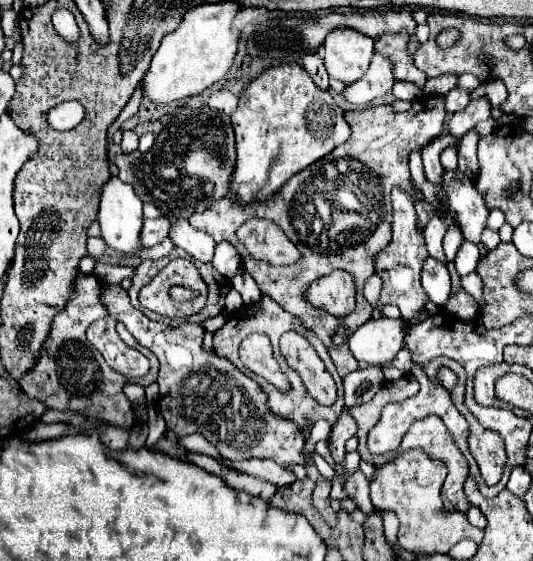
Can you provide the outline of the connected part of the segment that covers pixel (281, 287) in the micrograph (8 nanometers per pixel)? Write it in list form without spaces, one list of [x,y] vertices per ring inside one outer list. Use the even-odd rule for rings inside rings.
[[[424,96],[414,102],[412,110],[408,112],[394,112],[390,104],[374,106],[370,110],[352,110],[346,112],[344,118],[352,130],[350,140],[334,148],[332,154],[324,156],[322,160],[310,164],[296,176],[292,176],[286,186],[268,202],[268,204],[248,204],[248,206],[232,206],[228,200],[222,198],[212,204],[202,214],[192,214],[188,218],[190,226],[210,234],[216,242],[228,240],[232,242],[242,258],[242,268],[254,276],[260,290],[276,300],[286,312],[298,316],[302,324],[312,330],[318,340],[324,342],[332,362],[340,376],[346,376],[358,368],[358,360],[352,358],[348,344],[332,346],[332,334],[344,326],[348,334],[352,334],[358,326],[362,326],[372,316],[372,306],[362,296],[362,286],[368,276],[374,274],[374,258],[380,248],[388,246],[392,238],[392,202],[390,192],[394,186],[402,188],[412,200],[416,198],[410,186],[410,170],[408,170],[408,156],[414,150],[422,150],[430,144],[436,136],[440,136],[444,128],[444,96]],[[340,188],[340,192],[350,192],[354,196],[354,212],[336,210],[332,208],[332,192]],[[320,214],[332,214],[332,224],[326,224]],[[250,218],[266,218],[278,224],[284,234],[296,244],[302,252],[302,258],[292,266],[272,266],[262,260],[254,260],[244,246],[236,238],[236,230]],[[334,270],[346,270],[354,276],[356,282],[356,310],[344,318],[336,318],[330,312],[324,312],[312,306],[306,300],[306,288],[310,282],[316,282],[320,276],[328,276]]]

